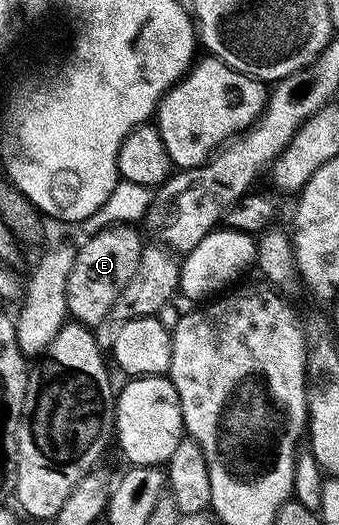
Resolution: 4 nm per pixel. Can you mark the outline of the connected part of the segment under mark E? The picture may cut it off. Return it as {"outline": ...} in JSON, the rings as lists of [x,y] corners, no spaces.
{"outline":[[[132,224],[107,226],[105,230],[85,237],[84,243],[79,243],[74,268],[70,268],[70,280],[66,286],[68,312],[75,321],[89,328],[100,326],[110,308],[114,308],[114,300],[118,300],[122,288],[130,284],[130,276],[134,276],[146,245],[136,229]]]}

